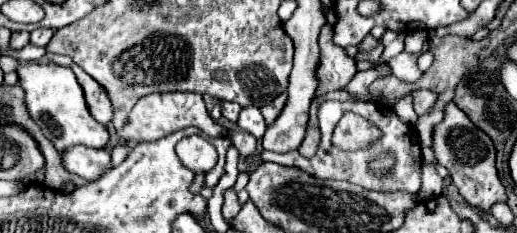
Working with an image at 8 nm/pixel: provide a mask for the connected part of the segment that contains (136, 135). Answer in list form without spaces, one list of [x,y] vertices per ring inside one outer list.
[[[166,92],[166,94],[142,96],[130,110],[128,124],[122,130],[116,130],[116,134],[126,144],[140,144],[140,142],[160,140],[186,126],[198,126],[202,132],[206,132],[208,136],[214,136],[214,138],[226,134],[226,130],[210,118],[210,114],[204,106],[202,94],[196,94],[196,92]]]

